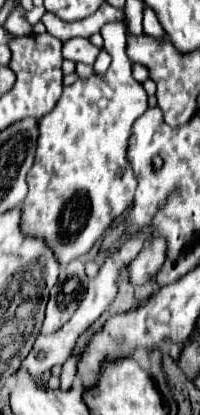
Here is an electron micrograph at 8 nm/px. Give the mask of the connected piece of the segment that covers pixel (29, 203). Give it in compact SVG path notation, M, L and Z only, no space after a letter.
M111 21L101 29L103 47L113 57L107 73L91 75L87 79L77 79L71 87L63 89L61 99L55 109L39 119L39 141L35 163L27 173L29 193L23 201L21 229L25 235L41 237L55 251L61 265L87 255L91 247L103 239L111 223L127 211L135 201L135 175L127 163L127 143L131 139L133 123L147 111L147 93L141 83L131 75L131 61L125 55L125 27L119 21Z

